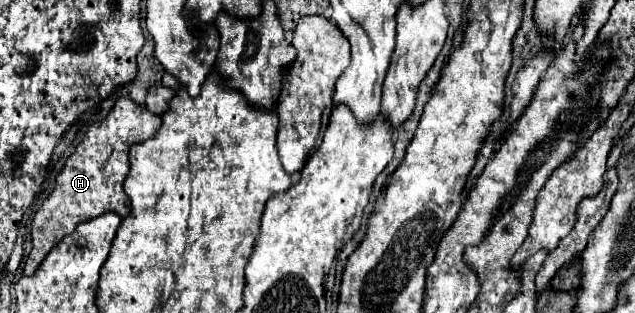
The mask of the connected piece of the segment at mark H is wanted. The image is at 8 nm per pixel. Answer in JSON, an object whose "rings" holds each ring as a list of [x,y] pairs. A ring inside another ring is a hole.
{"rings":[[[119,97],[109,111],[109,115],[101,121],[101,125],[91,125],[77,145],[73,155],[65,161],[63,169],[57,175],[57,183],[49,197],[41,203],[33,217],[33,249],[23,265],[25,275],[33,275],[45,255],[69,233],[75,231],[77,223],[99,217],[101,213],[113,211],[125,217],[131,211],[131,203],[127,193],[123,191],[123,181],[129,173],[129,145],[135,141],[145,141],[155,135],[161,127],[161,117],[147,111],[147,107]]]}

